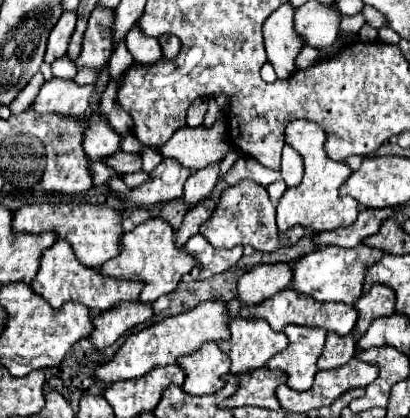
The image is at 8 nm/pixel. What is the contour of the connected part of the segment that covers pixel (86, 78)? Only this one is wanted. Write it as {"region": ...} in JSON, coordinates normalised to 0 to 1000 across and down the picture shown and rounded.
{"region":[[[193,165],[188,179],[183,179],[183,194],[193,203],[212,203],[212,199],[227,199],[237,189],[237,175],[246,175],[246,165]]]}

